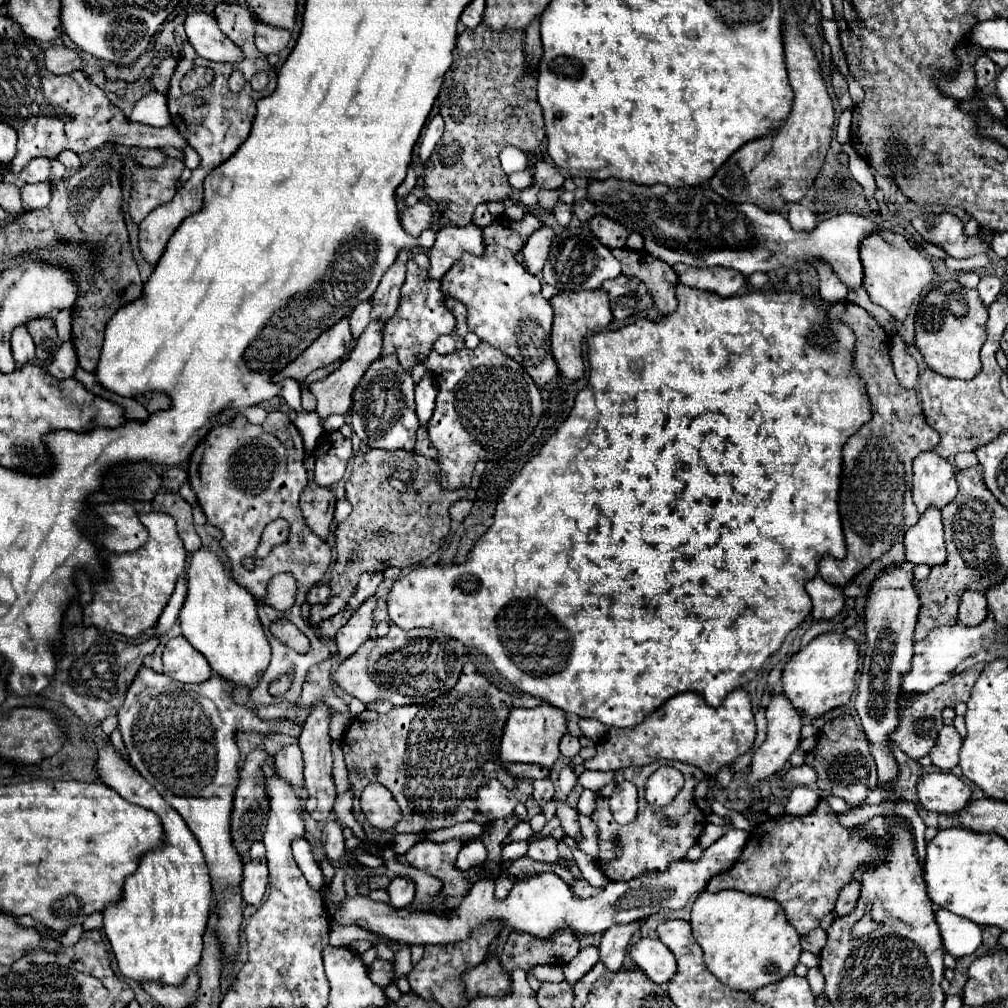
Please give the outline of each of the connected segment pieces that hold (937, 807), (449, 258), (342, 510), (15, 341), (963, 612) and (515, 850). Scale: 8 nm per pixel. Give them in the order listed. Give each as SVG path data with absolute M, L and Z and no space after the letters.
M926 773L918 781L918 801L928 811L958 813L972 799L972 791L952 773Z
M470 223L466 227L446 225L436 233L434 247L430 249L430 271L432 279L442 279L444 273L460 259L460 255L482 255L484 253L484 229Z
M340 499L338 503L336 503L336 511L334 511L334 521L336 523L342 523L348 515L350 515L350 511L352 511L352 507L350 507L350 503L346 501L346 499Z
M20 325L12 331L12 353L14 353L14 359L16 359L18 367L26 365L34 359L34 341L28 335L24 325Z
M964 591L960 599L958 621L966 627L978 625L986 617L986 597L978 591Z
M516 841L516 843L508 843L504 849L502 849L502 859L504 861L514 861L514 859L520 859L526 855L526 841Z

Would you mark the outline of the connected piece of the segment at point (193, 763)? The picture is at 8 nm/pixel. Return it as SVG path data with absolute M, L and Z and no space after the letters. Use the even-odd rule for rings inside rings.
M142 667L118 711L118 723L130 763L182 815L182 819L186 819L186 825L202 847L216 897L216 939L228 971L232 971L240 953L240 925L244 919L244 899L240 895L244 855L232 847L232 833L228 831L232 799L240 779L236 733L256 731L270 735L276 733L278 725L286 723L286 719L260 719L254 709L234 701L234 691L236 685L220 675L214 675L200 685L184 685L172 681L164 673ZM208 703L214 705L214 713L208 709Z

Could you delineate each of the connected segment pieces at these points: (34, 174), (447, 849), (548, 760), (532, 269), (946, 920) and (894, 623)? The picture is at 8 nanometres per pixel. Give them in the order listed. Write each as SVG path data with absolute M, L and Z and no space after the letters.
M46 157L32 159L20 173L20 179L24 183L40 183L50 179L50 161Z
M420 841L416 843L404 857L406 861L436 879L442 881L440 897L464 897L470 891L470 883L466 879L466 871L460 871L456 867L456 855L460 851L460 841L444 841L444 843L432 843L432 841Z
M542 703L534 709L512 709L506 719L506 725L504 725L498 757L502 763L536 763L546 769L552 769L556 759L560 757L558 743L564 733L566 733L564 711L560 711L548 703Z
M542 227L538 229L530 239L528 243L524 245L522 249L522 255L524 255L524 269L532 275L538 275L548 259L548 251L550 251L550 245L552 245L552 239L554 239L554 229L552 227Z
M938 909L936 923L940 927L946 951L950 951L954 957L972 955L982 945L982 927L976 927L976 923L972 923L970 919Z
M912 563L904 565L892 565L884 567L882 573L872 581L866 607L864 607L864 619L866 619L866 637L868 637L868 649L864 655L864 671L860 675L858 685L858 697L856 697L856 711L862 723L862 729L872 743L872 757L878 767L878 781L890 783L896 777L896 761L890 753L888 735L898 727L898 695L900 695L900 675L910 669L912 659L912 635L914 625L918 619L920 599L916 593L914 577L912 577Z

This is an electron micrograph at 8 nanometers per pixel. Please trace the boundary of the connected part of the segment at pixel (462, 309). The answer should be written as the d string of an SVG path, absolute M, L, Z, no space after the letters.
M446 297L446 305L448 305L448 309L454 313L454 317L456 317L456 329L458 329L458 335L460 337L464 337L466 333L468 333L468 329L466 329L466 305L462 303L462 301L458 301L458 299L454 299L454 297Z

